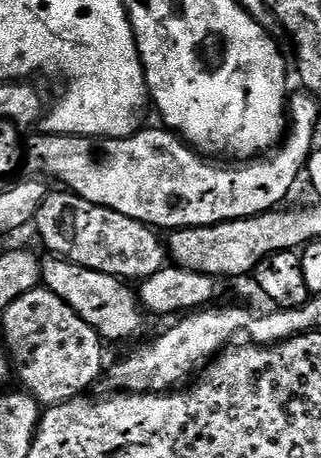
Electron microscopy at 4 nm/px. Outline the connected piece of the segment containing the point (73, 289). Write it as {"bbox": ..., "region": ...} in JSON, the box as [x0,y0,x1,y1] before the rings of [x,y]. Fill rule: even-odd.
{"bbox":[42,257,145,341],"region":[[[47,257],[42,260],[43,282],[46,290],[57,293],[61,301],[65,301],[79,316],[90,325],[104,341],[110,339],[131,339],[143,327],[145,312],[138,305],[134,290],[131,291],[126,282],[109,273],[97,273],[93,269],[85,269],[81,265],[71,263],[67,259]]]}

